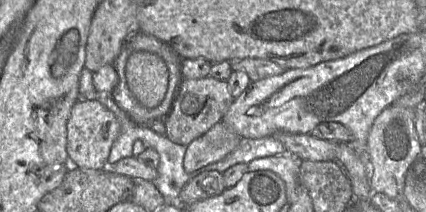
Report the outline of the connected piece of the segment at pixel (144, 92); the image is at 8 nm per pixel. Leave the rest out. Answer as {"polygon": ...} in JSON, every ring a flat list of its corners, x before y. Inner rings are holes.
{"polygon":[[149,51,132,52,125,66,129,90,138,103,147,108,158,106,164,99,169,71,164,60]]}

